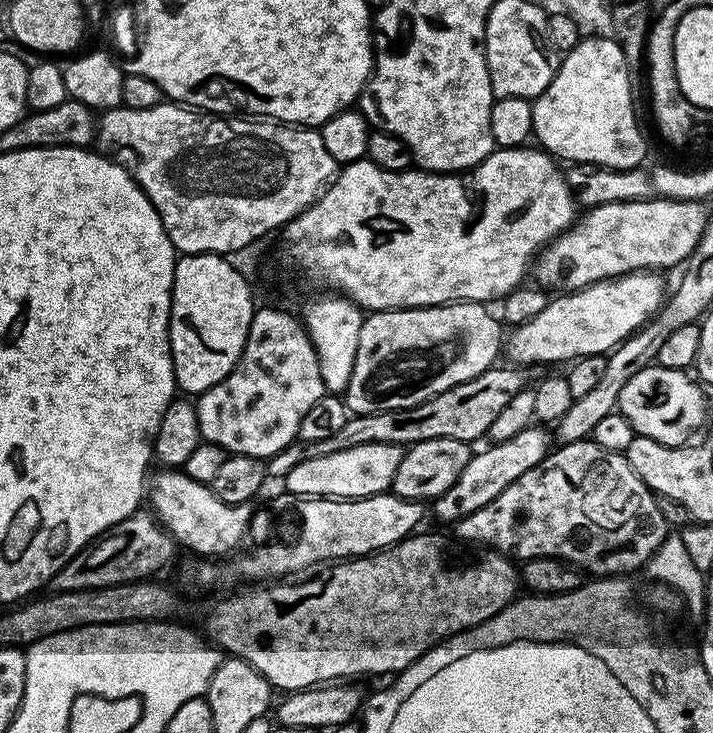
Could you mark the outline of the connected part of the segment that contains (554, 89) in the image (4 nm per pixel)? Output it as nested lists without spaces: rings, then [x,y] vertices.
[[[607,36],[581,38],[553,71],[550,86],[532,105],[532,136],[543,151],[576,166],[621,172],[645,163],[648,148],[632,105],[632,80],[619,43]]]

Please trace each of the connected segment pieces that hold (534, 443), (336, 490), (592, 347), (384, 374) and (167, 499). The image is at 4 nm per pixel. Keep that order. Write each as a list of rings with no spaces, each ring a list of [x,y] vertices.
[[[531,426],[514,437],[507,438],[506,441],[489,443],[489,448],[485,452],[477,451],[470,458],[470,462],[466,462],[466,470],[462,470],[462,474],[458,474],[458,482],[454,482],[454,486],[450,486],[450,490],[446,490],[441,496],[436,497],[434,507],[436,507],[437,518],[455,522],[474,514],[474,510],[482,510],[482,506],[494,502],[494,498],[498,498],[498,494],[502,494],[502,490],[506,490],[506,486],[510,486],[515,480],[522,478],[522,474],[526,474],[526,470],[538,466],[548,456],[550,451],[548,436],[550,440],[550,432],[547,427]]]
[[[367,444],[366,446],[350,446],[350,450],[338,450],[338,454],[329,454],[324,458],[307,459],[282,480],[291,495],[301,498],[359,498],[377,496],[379,492],[388,492],[392,479],[398,470],[398,462],[402,462],[405,449],[399,444]]]
[[[645,270],[627,272],[624,276],[616,276],[613,280],[600,280],[585,288],[565,291],[557,298],[549,299],[546,310],[530,318],[530,322],[517,324],[506,336],[506,356],[513,365],[529,366],[528,364],[556,364],[559,360],[575,361],[581,356],[603,356],[617,348],[623,340],[627,340],[634,332],[639,332],[660,310],[666,299],[664,280],[659,271]]]
[[[453,302],[450,304],[437,304],[434,308],[393,308],[391,312],[374,312],[365,319],[362,334],[358,338],[358,358],[354,358],[354,374],[350,374],[350,386],[346,393],[346,403],[349,413],[370,414],[382,410],[398,410],[399,408],[413,408],[462,382],[470,382],[478,374],[497,363],[496,355],[502,352],[502,324],[487,312],[485,305],[480,302]]]
[[[182,470],[160,471],[164,472],[156,477],[153,475],[150,480],[150,508],[177,545],[197,552],[200,558],[224,558],[235,553],[248,532],[248,524],[244,521],[245,509],[239,504],[222,502],[209,485],[194,482],[194,478]]]

